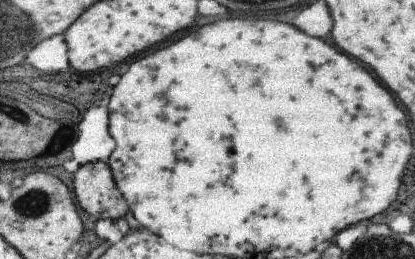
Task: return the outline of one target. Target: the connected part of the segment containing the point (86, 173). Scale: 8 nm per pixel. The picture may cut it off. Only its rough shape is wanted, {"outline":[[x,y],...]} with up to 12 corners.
{"outline":[[109,163],[80,166],[73,185],[95,220],[121,219],[130,203]]}

